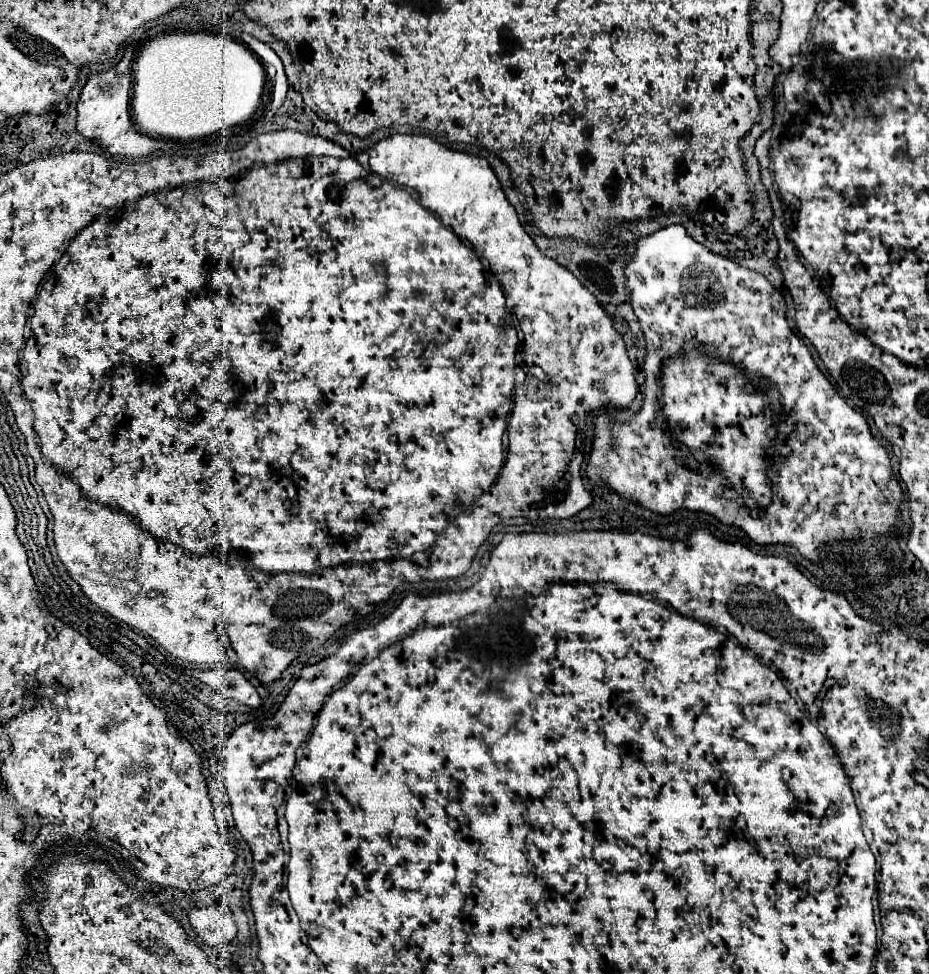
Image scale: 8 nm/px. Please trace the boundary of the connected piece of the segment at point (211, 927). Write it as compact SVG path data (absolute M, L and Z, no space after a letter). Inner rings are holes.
M218 907L192 909L188 913L188 919L190 925L194 927L194 933L210 947L230 943L236 937L234 913L228 907L224 911L220 911Z

